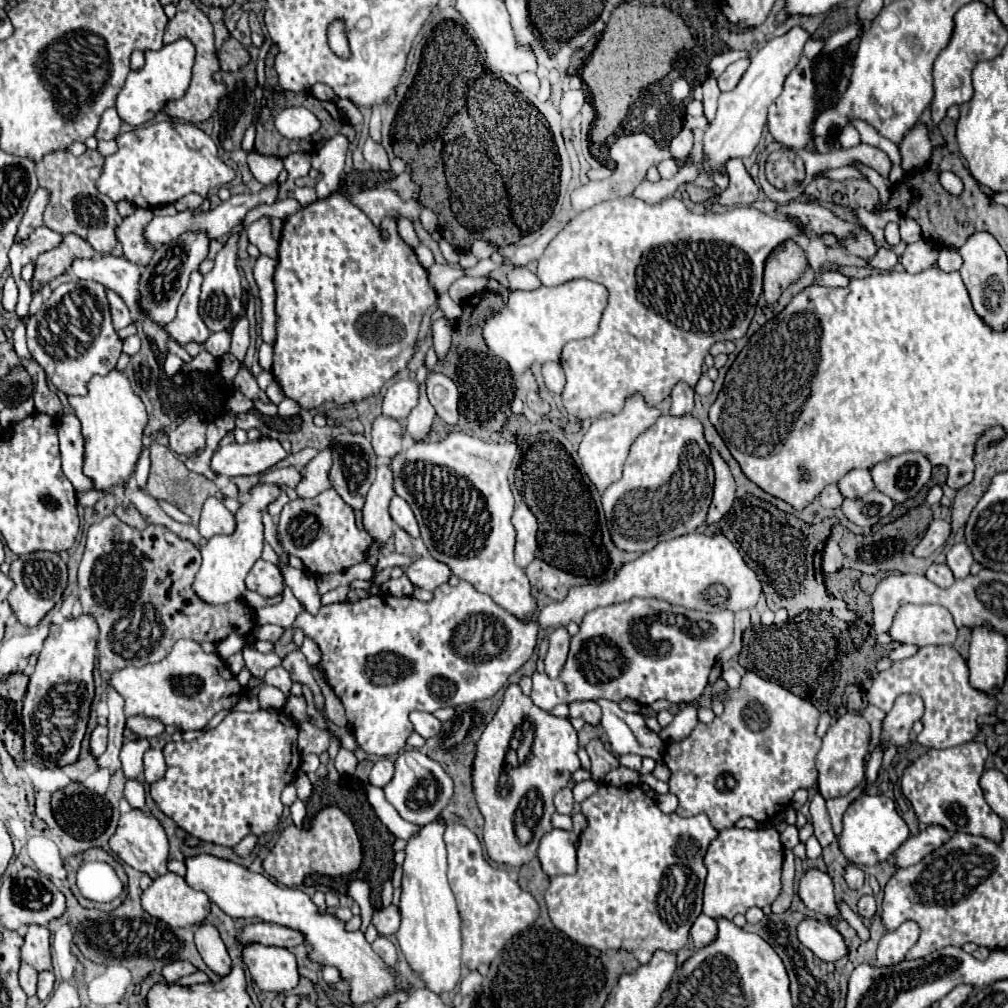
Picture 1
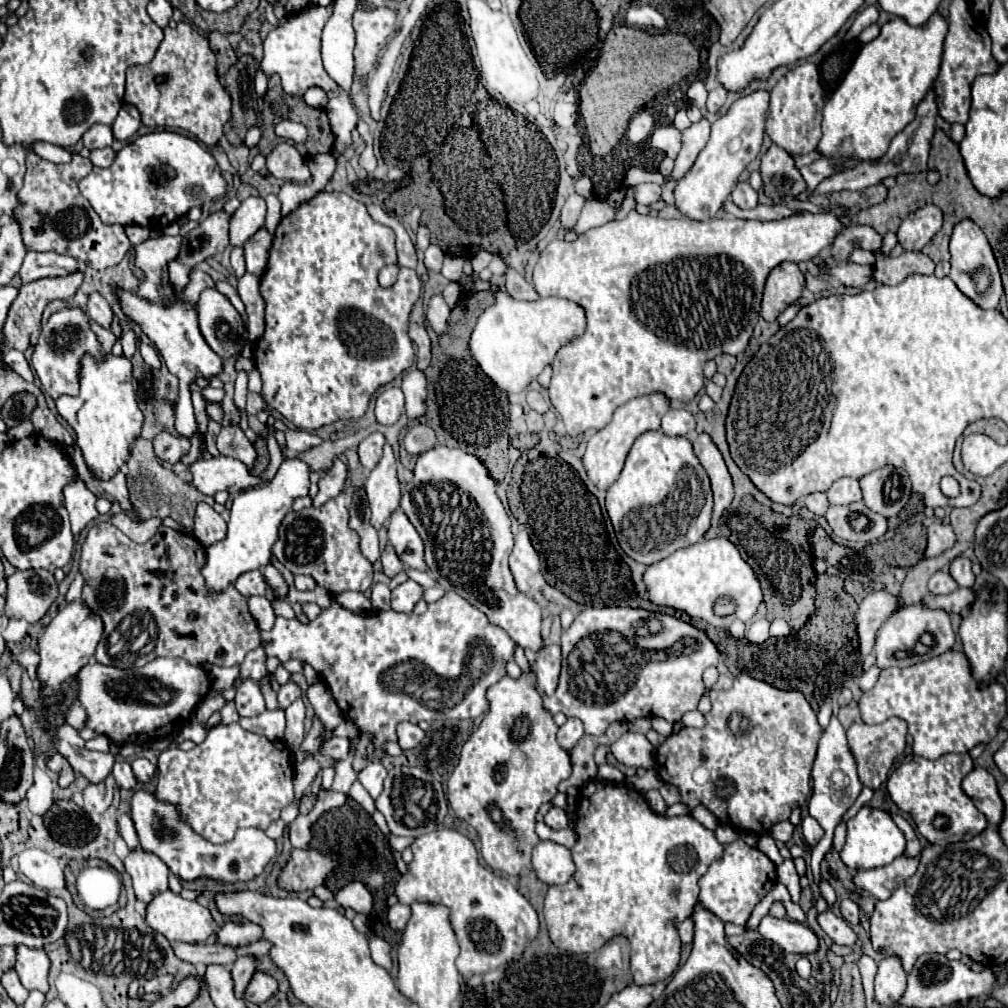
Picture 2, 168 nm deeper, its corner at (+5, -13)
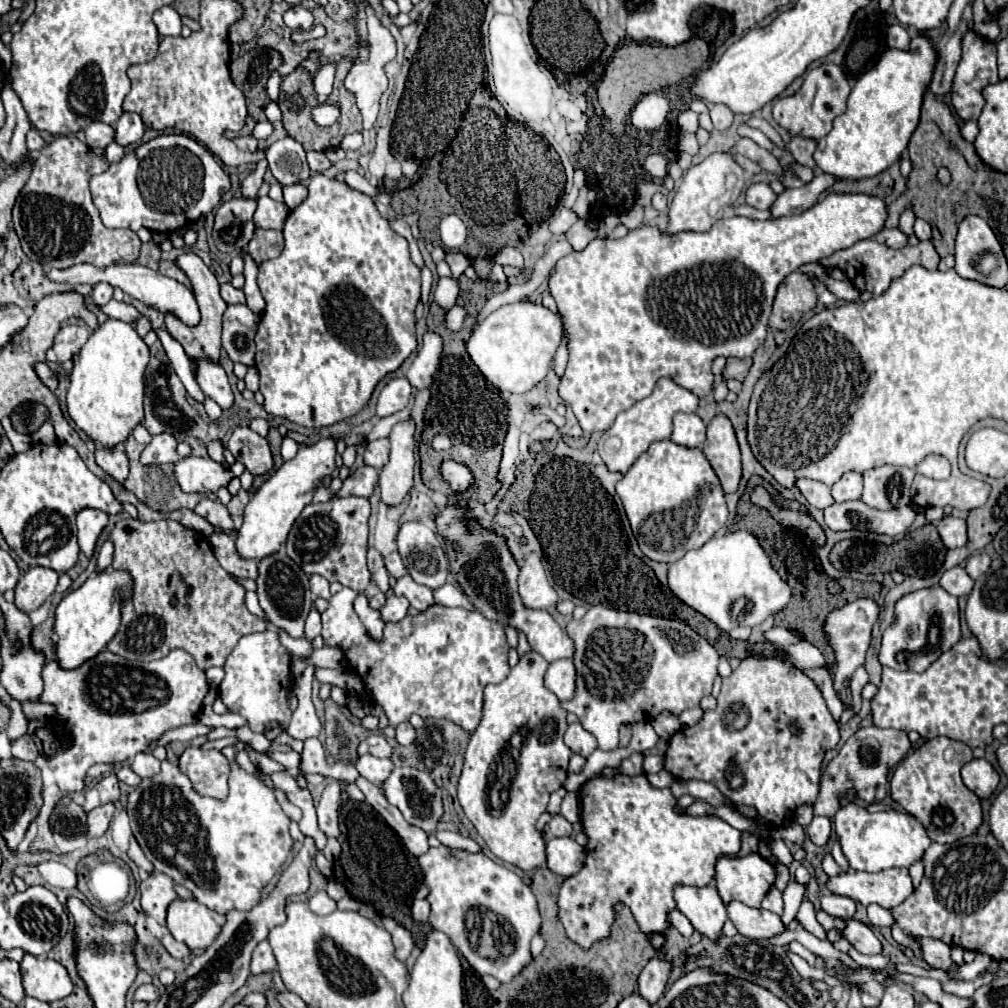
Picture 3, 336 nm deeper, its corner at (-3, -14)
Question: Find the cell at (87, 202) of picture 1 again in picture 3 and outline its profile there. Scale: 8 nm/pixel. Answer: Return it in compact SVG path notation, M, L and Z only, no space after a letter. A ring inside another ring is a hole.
M57 136L51 144L47 144L35 154L33 164L35 166L33 166L31 178L19 192L15 200L15 208L13 208L15 232L19 236L23 252L31 260L39 262L47 270L53 270L53 268L65 270L65 268L71 268L75 264L85 264L85 262L93 266L111 266L115 262L135 262L137 260L139 248L141 248L141 240L137 232L129 228L117 228L117 230L105 228L105 224L99 218L99 210L95 208L91 194L89 194L89 178L109 168L109 162L105 156L93 154L93 150L81 140L77 140L75 136Z

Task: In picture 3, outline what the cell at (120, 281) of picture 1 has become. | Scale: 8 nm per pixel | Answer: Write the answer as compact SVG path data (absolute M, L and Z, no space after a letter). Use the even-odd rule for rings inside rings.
M205 360L205 364L201 364L201 368L197 368L195 378L201 386L201 390L205 392L205 396L209 396L211 400L215 400L223 410L233 408L233 390L229 386L227 374L221 368L221 364L209 364L209 360Z

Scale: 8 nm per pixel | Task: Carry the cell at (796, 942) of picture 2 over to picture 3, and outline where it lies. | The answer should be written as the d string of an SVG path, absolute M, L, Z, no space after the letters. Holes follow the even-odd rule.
M735 900L727 904L727 918L735 924L739 934L753 940L765 940L785 930L777 914L763 908L751 908Z

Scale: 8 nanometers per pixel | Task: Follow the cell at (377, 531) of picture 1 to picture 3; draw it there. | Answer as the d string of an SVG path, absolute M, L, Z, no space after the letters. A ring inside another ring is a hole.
M407 418L393 426L391 430L391 456L381 468L379 490L381 500L389 506L399 504L413 486L415 472L415 420Z

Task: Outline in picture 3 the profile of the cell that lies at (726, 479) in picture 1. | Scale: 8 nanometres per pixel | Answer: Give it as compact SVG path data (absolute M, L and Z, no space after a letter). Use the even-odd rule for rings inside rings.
M717 414L707 426L707 440L703 452L721 480L725 492L735 492L741 480L741 452L731 420Z

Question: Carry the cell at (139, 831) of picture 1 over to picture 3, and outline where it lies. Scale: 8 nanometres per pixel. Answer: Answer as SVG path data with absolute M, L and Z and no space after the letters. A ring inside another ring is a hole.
M155 872L151 876L147 876L139 890L141 890L141 908L145 910L145 914L149 914L151 918L155 918L161 926L165 924L165 916L167 916L167 906L177 900L177 894L173 890L173 880L169 880L169 876Z

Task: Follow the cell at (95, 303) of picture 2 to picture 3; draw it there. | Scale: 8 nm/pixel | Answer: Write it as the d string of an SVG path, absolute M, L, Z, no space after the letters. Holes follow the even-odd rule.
M99 282L99 284L93 286L93 294L91 294L91 298L93 298L95 304L105 304L105 302L111 300L111 296L113 296L113 286L111 286L111 284Z

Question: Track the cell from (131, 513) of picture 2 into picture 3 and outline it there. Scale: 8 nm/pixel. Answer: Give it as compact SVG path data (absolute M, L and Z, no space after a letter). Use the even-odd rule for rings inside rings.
M95 446L95 460L117 482L123 482L125 476L129 474L127 456L125 456L125 450L123 448L103 448L103 446Z

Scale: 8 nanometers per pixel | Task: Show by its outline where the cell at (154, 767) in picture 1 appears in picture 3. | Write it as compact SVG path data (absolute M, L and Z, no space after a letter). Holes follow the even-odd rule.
M139 752L139 754L135 754L133 764L131 764L133 772L139 774L141 778L155 776L155 774L159 772L159 766L161 766L161 762L159 762L153 754L147 754L147 752Z

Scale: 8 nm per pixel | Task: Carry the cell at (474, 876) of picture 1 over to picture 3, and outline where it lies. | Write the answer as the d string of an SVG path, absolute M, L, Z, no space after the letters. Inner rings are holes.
M447 846L431 848L427 854L419 856L419 866L425 874L425 884L431 888L427 900L431 902L431 916L429 924L435 930L445 932L453 946L467 958L467 962L479 972L497 978L499 982L511 982L533 958L531 958L531 938L539 932L541 916L537 910L537 900L529 886L521 882L521 878L507 870L505 866L495 864L485 854L471 854L467 850L453 850ZM487 906L489 912L503 916L507 924L511 924L515 938L513 948L499 952L497 958L485 958L477 950L473 950L469 942L467 930L467 914L473 908Z

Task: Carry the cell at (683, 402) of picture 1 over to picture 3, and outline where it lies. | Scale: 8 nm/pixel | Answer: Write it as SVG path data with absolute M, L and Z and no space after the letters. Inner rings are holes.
M677 412L673 418L673 436L671 440L679 446L699 448L705 442L705 422L697 414Z

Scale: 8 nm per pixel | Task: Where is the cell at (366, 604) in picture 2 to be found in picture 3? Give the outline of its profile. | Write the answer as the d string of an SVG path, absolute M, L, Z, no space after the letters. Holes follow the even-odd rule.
M359 596L355 600L355 612L359 616L359 620L363 622L363 626L367 628L367 634L373 638L373 640L381 640L383 638L383 628L385 624L381 622L381 618L377 616L377 610L369 608L369 602L365 596Z

